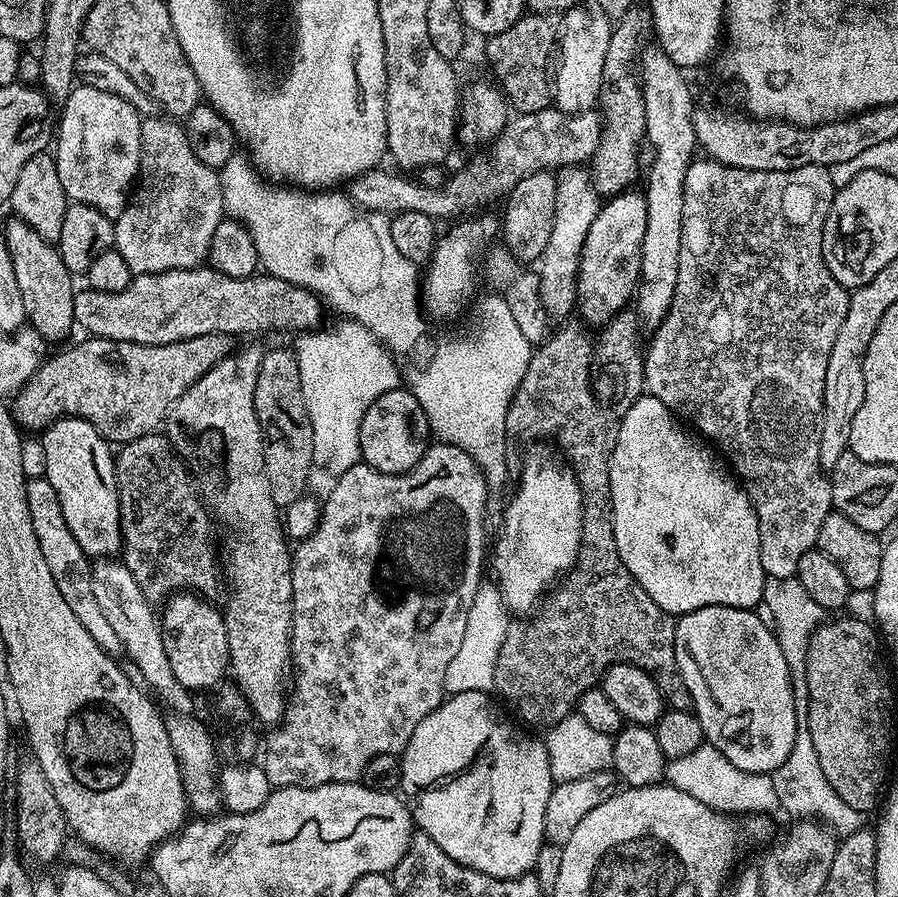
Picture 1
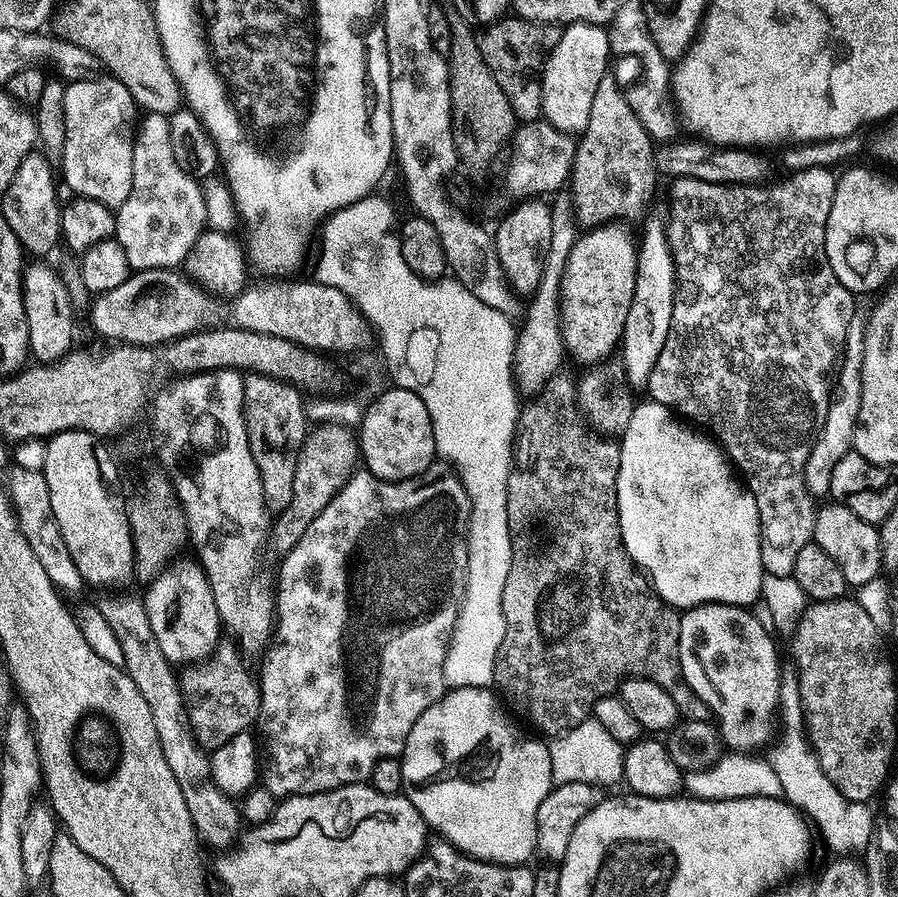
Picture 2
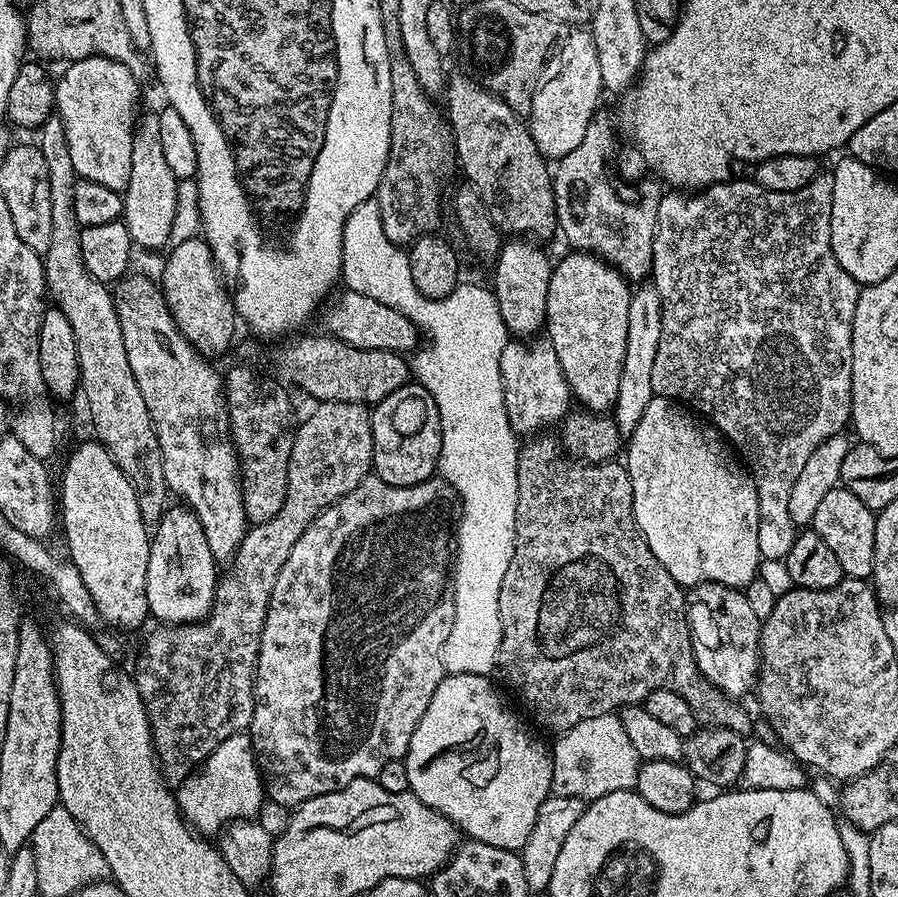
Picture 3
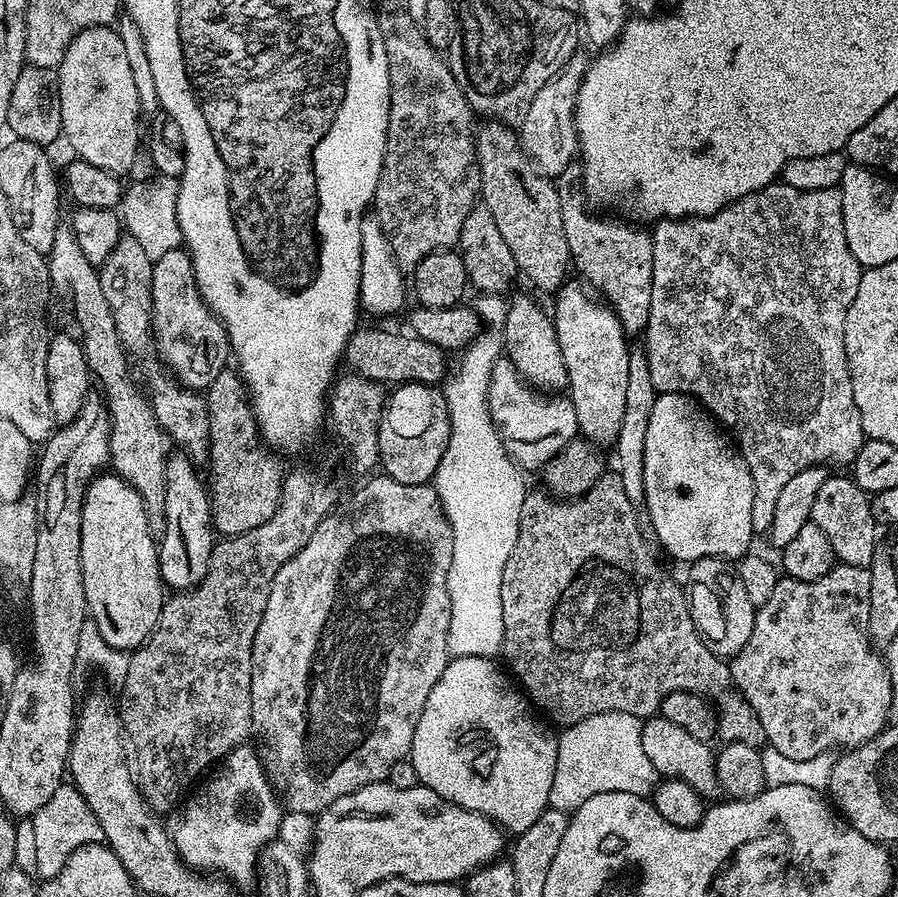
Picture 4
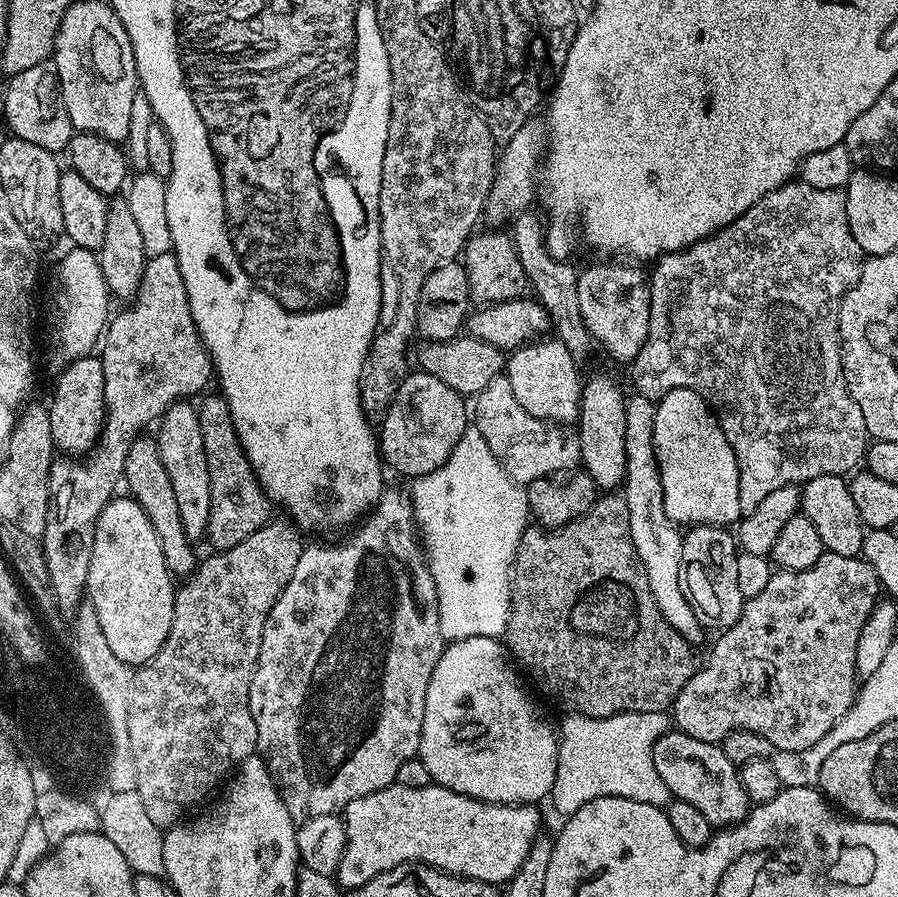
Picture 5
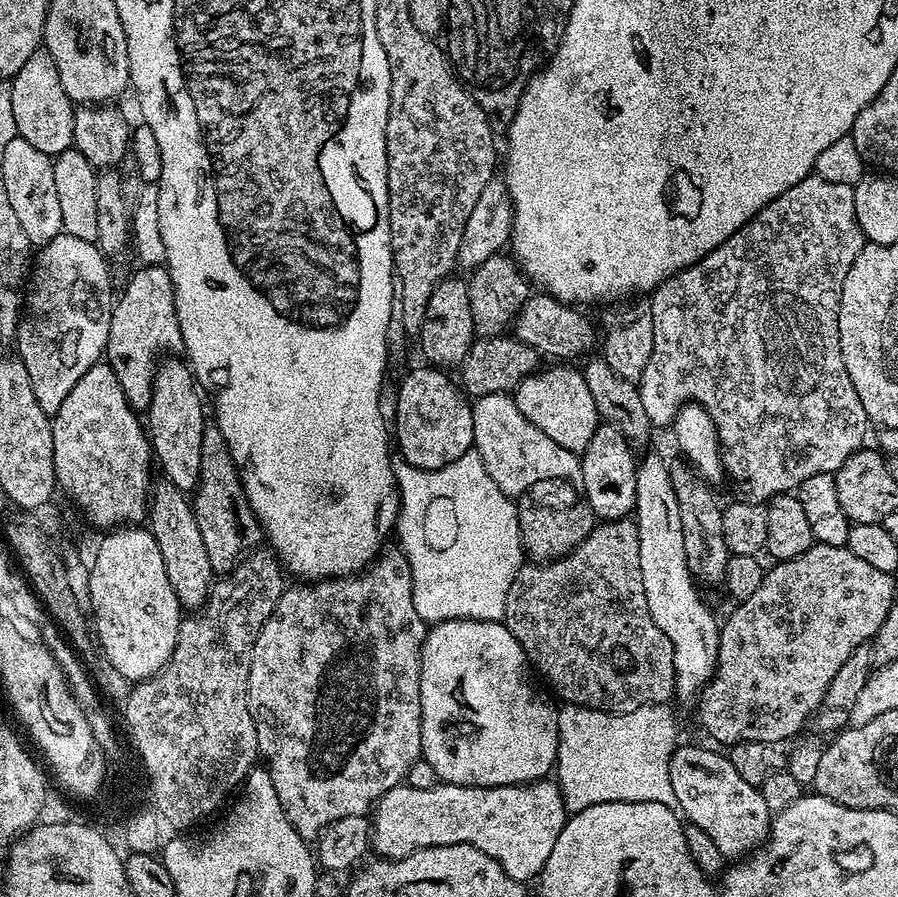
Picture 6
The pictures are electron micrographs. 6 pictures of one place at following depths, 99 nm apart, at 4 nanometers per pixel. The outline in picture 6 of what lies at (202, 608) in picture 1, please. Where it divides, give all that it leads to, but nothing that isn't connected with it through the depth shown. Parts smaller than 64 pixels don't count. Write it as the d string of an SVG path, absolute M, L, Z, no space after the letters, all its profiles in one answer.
M164 358L157 363L152 379L150 406L146 410L146 431L152 441L155 463L159 471L160 468L164 471L161 472L163 479L174 482L174 486L185 494L192 494L196 491L202 470L202 430L206 417L192 369L183 359L176 359L180 358Z

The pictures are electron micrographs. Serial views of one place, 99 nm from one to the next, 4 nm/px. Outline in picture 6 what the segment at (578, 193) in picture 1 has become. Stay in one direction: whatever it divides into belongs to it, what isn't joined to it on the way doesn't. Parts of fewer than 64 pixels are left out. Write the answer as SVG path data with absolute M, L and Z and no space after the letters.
M509 393L475 397L472 413L474 450L482 458L482 466L486 466L486 474L494 478L498 490L507 496L520 498L527 488L532 488L543 480L565 480L568 484L583 485L580 456L566 450L566 446L558 446L558 442L542 434L542 430L527 420L522 410L518 410L515 399Z

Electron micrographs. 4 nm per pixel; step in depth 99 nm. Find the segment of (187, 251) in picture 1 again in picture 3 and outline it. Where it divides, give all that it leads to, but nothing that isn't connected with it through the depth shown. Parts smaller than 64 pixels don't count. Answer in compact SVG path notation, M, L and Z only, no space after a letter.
M155 111L139 117L136 131L132 133L132 153L130 154L130 182L124 189L124 225L130 230L133 245L144 248L160 248L172 240L174 214L178 206L178 181L166 166L162 154L162 133L158 130L158 115Z

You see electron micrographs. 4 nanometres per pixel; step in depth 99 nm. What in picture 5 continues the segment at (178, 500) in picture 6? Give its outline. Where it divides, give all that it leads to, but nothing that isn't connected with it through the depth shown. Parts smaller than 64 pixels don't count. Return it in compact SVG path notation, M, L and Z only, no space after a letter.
M137 438L126 454L123 483L128 484L127 491L133 500L138 501L146 518L150 518L150 526L154 526L154 534L158 534L158 542L162 546L162 554L166 558L169 572L184 578L195 572L198 555L193 541L189 540L186 530L182 530L182 517L178 515L178 501L174 495L174 485L166 475L166 466L162 462L162 454L158 450L155 439Z

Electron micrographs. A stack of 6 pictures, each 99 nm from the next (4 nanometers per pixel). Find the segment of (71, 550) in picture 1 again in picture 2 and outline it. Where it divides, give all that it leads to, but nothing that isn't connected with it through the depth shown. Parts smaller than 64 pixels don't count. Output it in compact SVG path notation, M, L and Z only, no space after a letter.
M16 466L7 473L6 479L8 499L12 501L12 507L16 510L22 534L26 534L26 542L30 542L30 550L34 550L38 563L42 565L42 570L46 570L50 582L65 593L81 588L78 566L74 558L70 558L70 550L62 538L62 530L58 530L58 522L50 510L50 486L46 486L43 471L35 472Z

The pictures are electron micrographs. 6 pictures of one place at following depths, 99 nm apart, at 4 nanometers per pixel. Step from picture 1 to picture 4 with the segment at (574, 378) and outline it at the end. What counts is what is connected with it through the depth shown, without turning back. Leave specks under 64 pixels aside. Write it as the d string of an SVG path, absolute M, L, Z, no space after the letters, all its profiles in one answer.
M615 470L605 471L604 475L594 482L594 486L586 490L586 494L577 496L575 500L562 500L547 491L539 491L528 490L524 493L522 514L518 518L518 542L514 542L514 550L510 550L510 558L502 570L502 630L504 631L502 656L508 659L513 672L511 675L515 677L518 684L518 679L520 679L519 687L526 693L529 701L553 725L567 726L582 722L582 718L590 718L594 714L606 714L607 712L621 712L647 718L659 713L660 701L665 696L669 696L671 692L692 692L714 705L716 736L719 739L722 738L721 741L724 744L742 742L745 746L763 749L768 744L768 739L766 730L762 730L762 722L758 722L758 714L754 714L750 704L732 683L729 661L717 656L694 626L694 618L688 609L685 589L681 585L680 588L676 585L675 578L668 576L667 570L656 561L655 554L648 549L648 544L644 541L643 534L640 533L640 520L636 517L637 505L632 504L630 498L626 498L626 490L622 486L622 478L619 474Z

